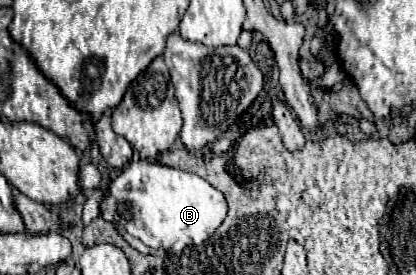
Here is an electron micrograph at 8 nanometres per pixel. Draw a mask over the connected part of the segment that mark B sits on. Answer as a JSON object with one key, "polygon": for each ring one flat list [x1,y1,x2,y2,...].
{"polygon":[[139,160,129,162,109,184,109,194,105,194,101,204,101,216,113,222,141,254,165,250,180,256,185,247,201,245,219,228,227,216,227,200,223,192,197,174]]}

